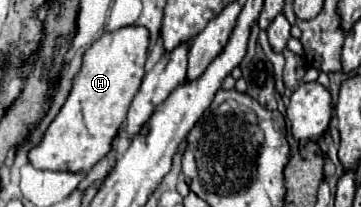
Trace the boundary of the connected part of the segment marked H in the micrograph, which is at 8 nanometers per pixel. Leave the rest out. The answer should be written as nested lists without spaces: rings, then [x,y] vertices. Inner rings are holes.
[[[125,26],[115,32],[105,32],[97,42],[93,42],[89,50],[85,50],[81,70],[73,78],[71,92],[65,104],[61,106],[59,114],[45,130],[41,142],[29,150],[29,164],[33,164],[33,168],[87,174],[103,156],[107,156],[107,152],[111,150],[111,140],[123,126],[129,104],[141,86],[143,72],[145,72],[145,60],[147,60],[147,44],[149,44],[149,32],[145,28]]]

